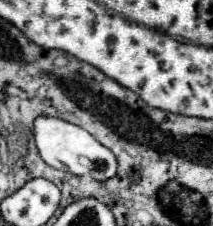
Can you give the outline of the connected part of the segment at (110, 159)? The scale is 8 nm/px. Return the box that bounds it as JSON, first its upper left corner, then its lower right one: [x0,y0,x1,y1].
[34,116,118,182]

